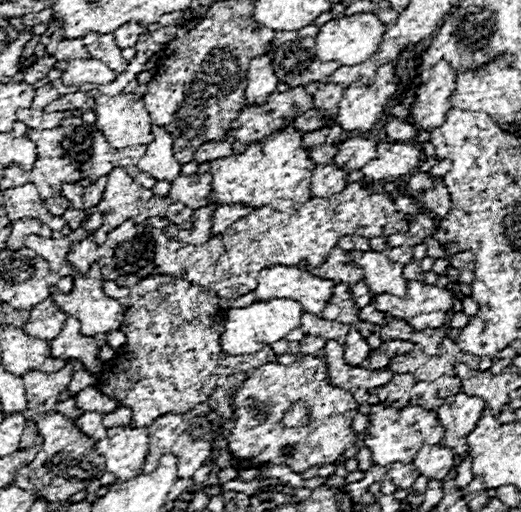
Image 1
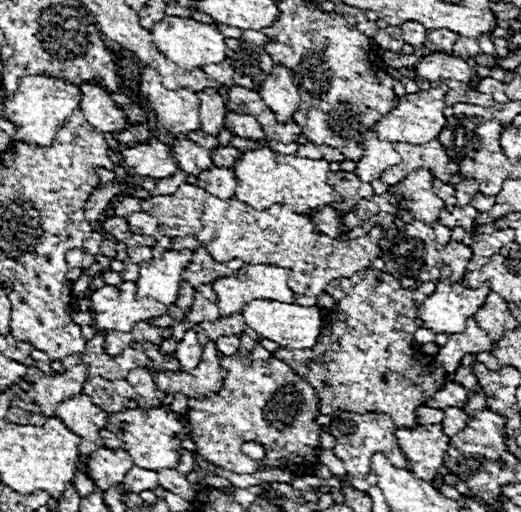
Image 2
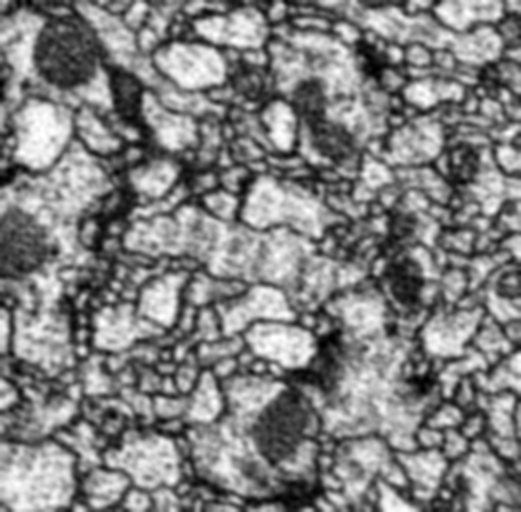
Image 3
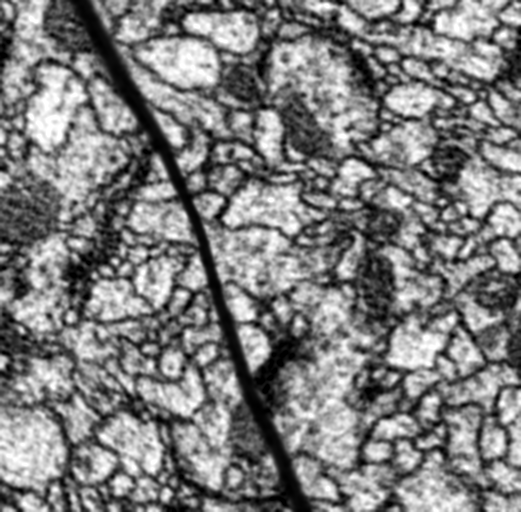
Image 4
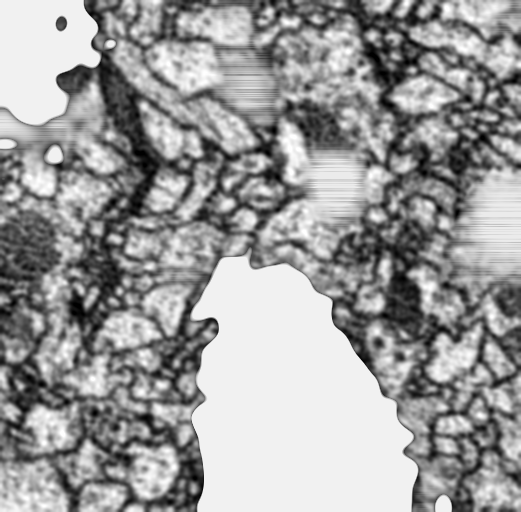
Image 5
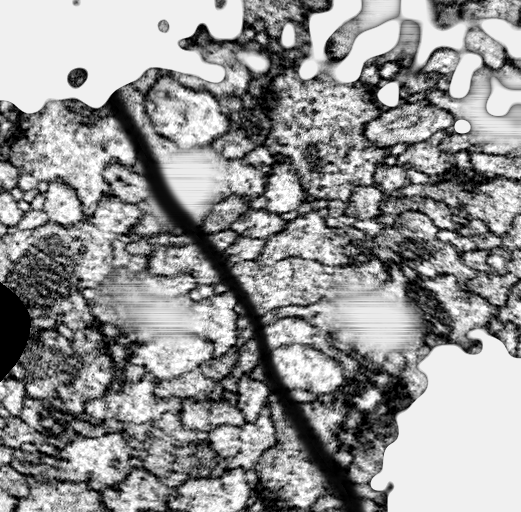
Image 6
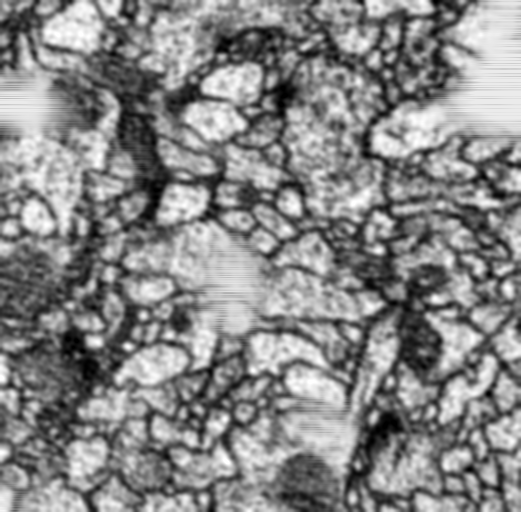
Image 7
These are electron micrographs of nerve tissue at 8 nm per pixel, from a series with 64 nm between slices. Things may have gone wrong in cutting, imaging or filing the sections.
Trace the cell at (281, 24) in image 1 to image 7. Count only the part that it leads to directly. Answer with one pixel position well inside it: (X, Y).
(241, 82)

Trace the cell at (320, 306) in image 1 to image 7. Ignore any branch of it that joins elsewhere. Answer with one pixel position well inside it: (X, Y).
(265, 353)

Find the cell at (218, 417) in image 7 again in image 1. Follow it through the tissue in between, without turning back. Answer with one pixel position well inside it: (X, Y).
(355, 350)

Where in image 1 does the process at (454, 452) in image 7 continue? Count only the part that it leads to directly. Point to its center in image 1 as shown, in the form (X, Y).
(92, 400)

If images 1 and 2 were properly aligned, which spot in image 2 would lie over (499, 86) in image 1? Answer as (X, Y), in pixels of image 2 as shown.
(38, 87)

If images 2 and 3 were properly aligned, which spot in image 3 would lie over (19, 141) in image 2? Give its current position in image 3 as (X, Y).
(17, 158)

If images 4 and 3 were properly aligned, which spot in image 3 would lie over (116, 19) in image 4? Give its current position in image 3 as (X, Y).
(137, 33)

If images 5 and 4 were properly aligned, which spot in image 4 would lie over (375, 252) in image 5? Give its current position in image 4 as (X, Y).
(344, 236)

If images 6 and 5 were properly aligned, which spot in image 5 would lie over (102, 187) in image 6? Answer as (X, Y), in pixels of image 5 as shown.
(73, 163)

